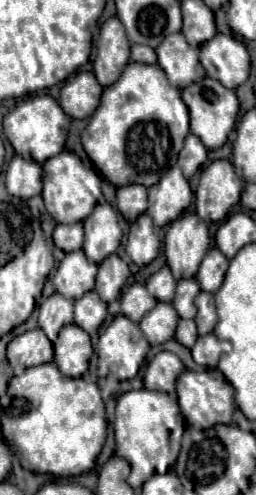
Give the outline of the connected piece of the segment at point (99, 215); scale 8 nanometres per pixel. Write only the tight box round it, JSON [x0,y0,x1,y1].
[84,203,122,263]

